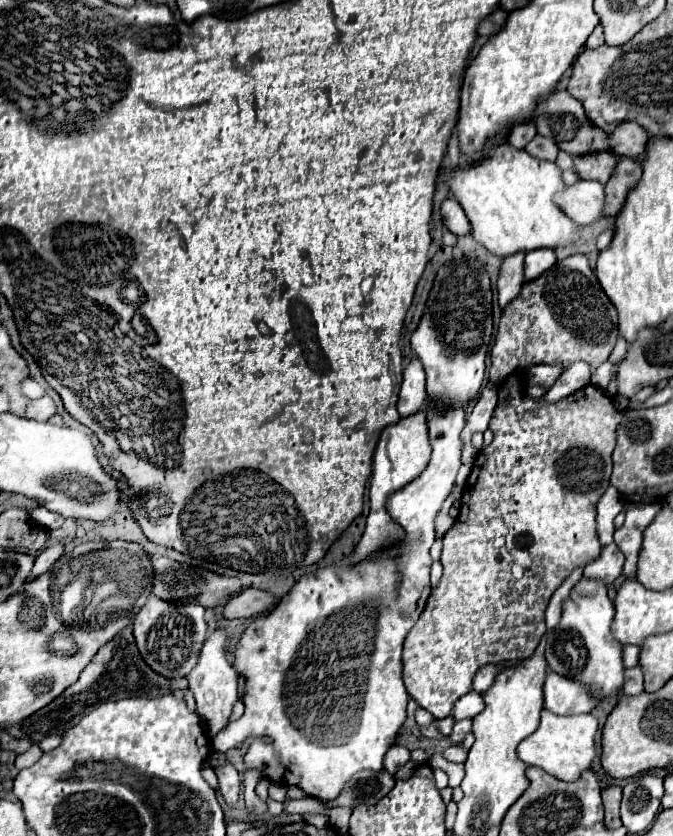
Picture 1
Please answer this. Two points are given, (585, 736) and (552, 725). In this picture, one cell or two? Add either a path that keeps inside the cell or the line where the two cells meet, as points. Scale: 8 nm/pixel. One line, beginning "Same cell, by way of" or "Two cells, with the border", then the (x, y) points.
Same cell, by way of (568, 731)

